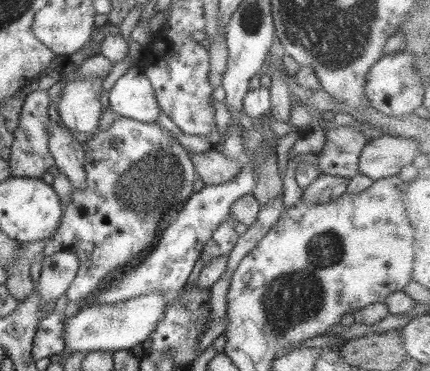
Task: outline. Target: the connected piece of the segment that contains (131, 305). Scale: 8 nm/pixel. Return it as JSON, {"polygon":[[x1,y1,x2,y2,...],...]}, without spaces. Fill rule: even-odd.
{"polygon":[[149,292,120,304,82,305,79,312,65,320,65,350,67,352,128,350,148,340,157,322,165,316,172,295]]}

